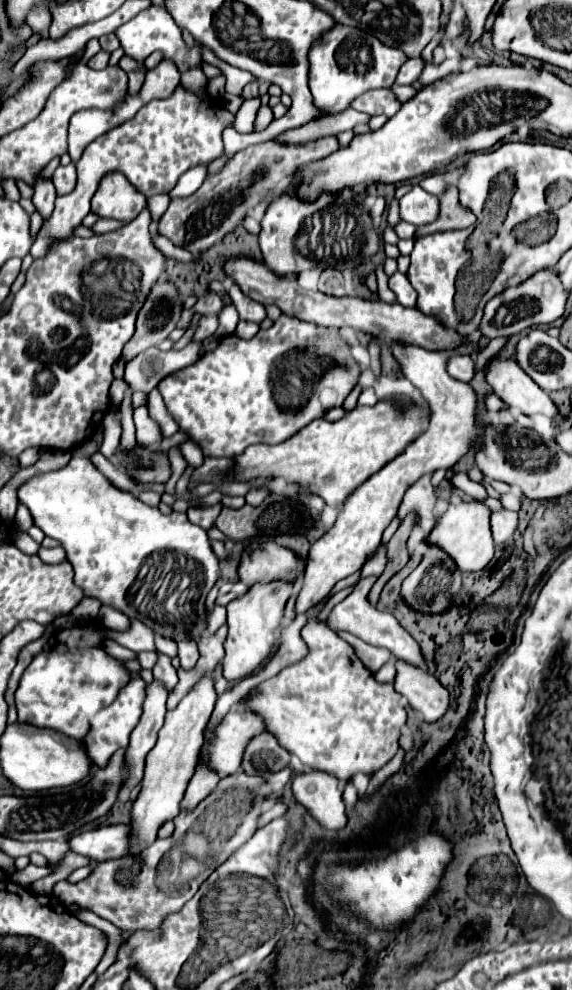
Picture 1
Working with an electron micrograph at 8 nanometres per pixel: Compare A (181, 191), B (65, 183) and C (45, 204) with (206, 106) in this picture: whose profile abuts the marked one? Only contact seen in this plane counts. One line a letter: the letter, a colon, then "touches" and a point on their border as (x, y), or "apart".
A: touches (184, 173)
B: touches (75, 181)
C: touches (52, 210)

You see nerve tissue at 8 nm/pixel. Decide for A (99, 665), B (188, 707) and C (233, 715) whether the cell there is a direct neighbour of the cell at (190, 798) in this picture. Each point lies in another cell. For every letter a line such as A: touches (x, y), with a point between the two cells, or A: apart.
A: apart
B: touches (186, 787)
C: touches (211, 769)

